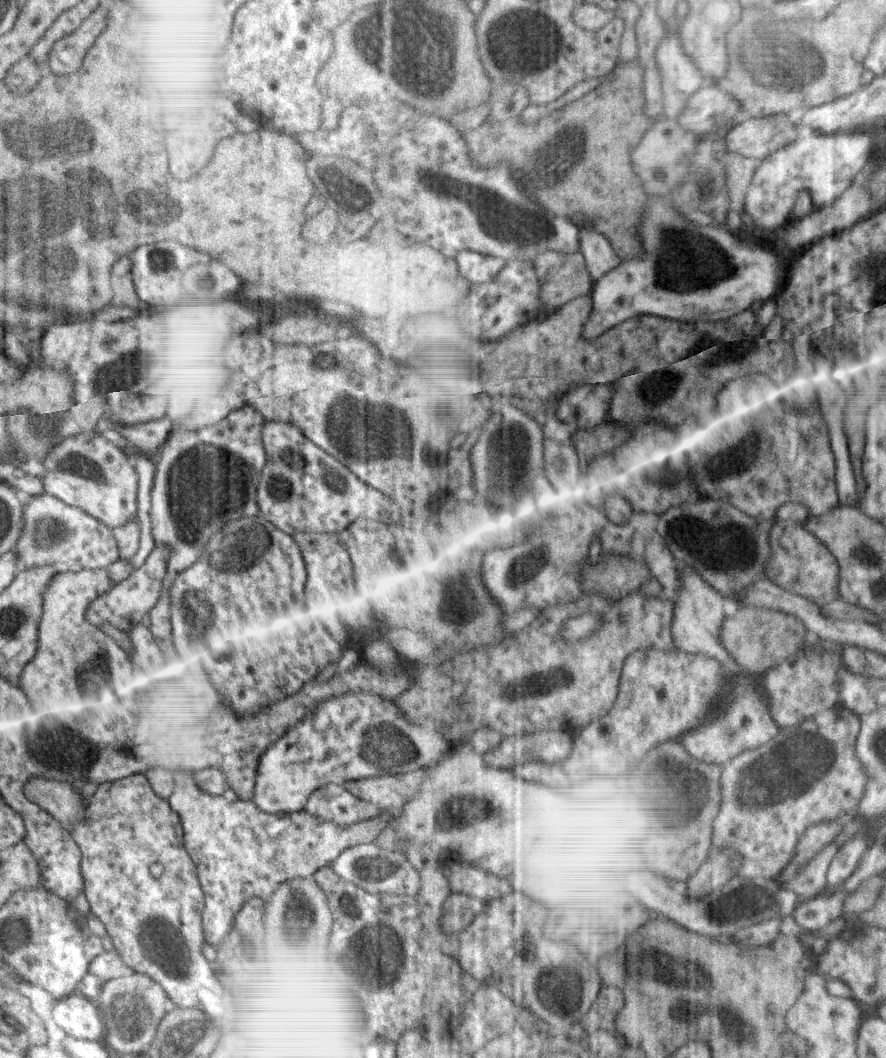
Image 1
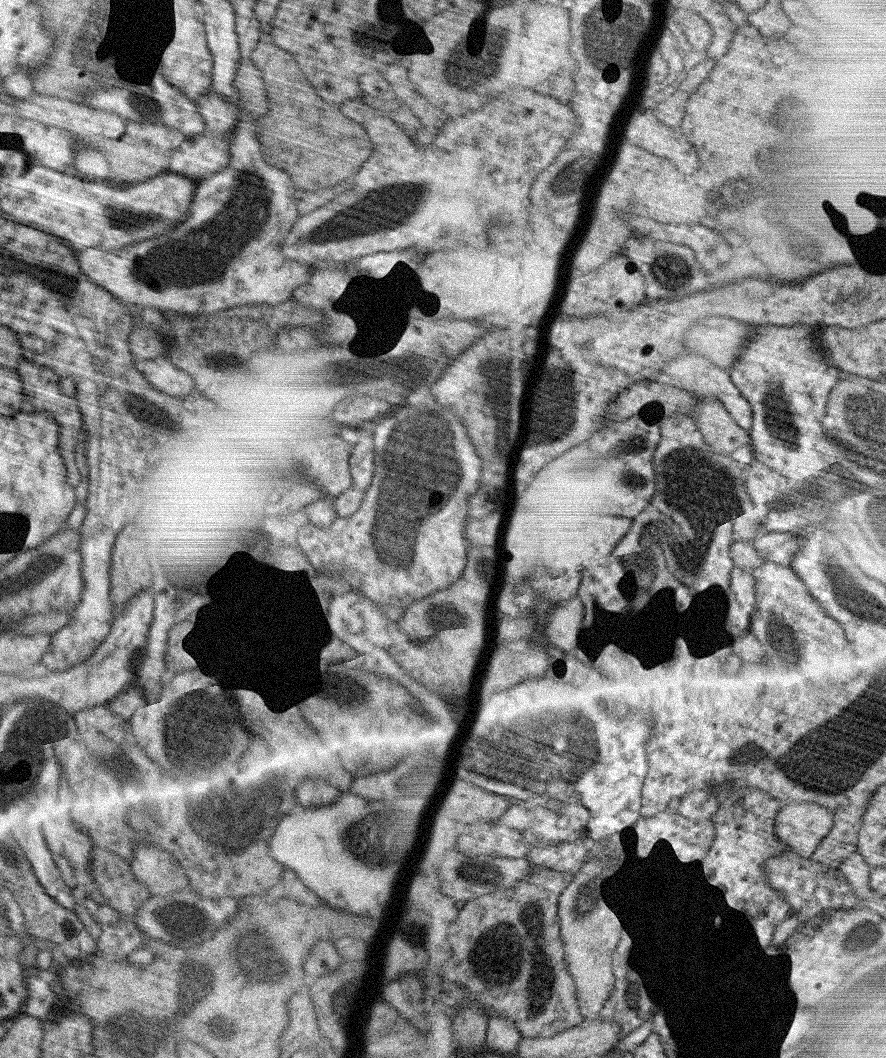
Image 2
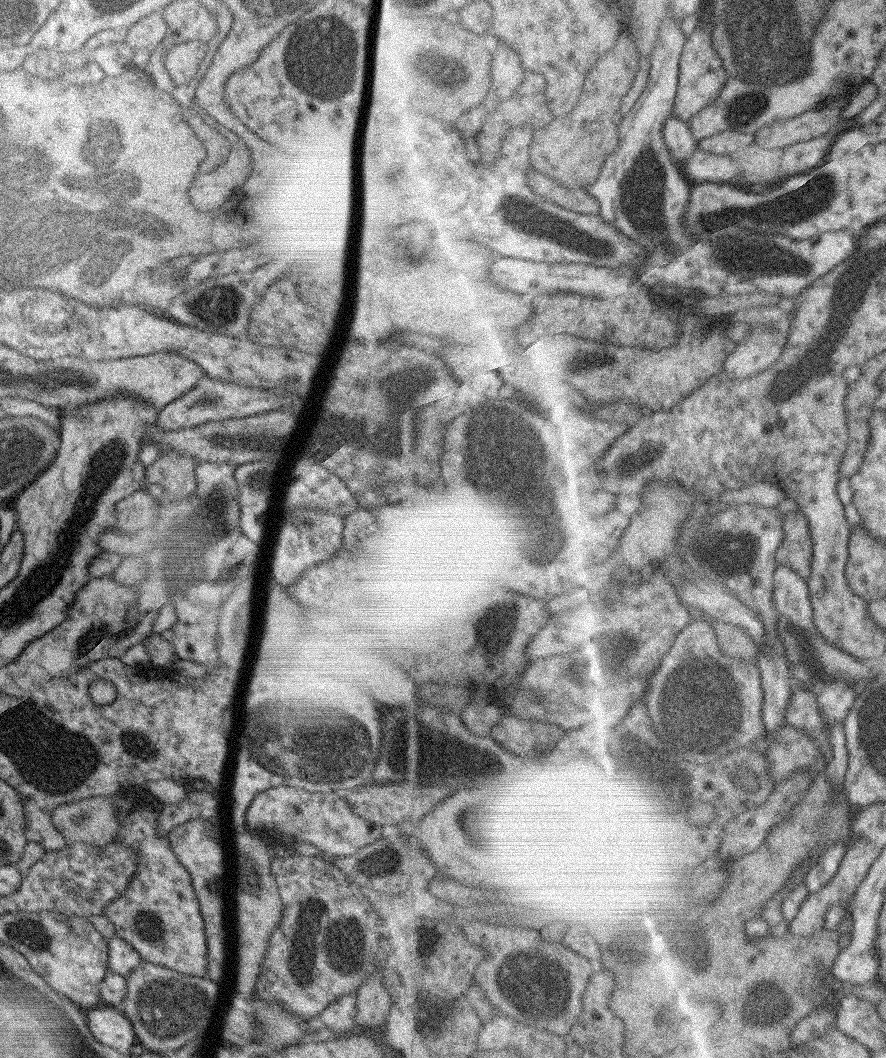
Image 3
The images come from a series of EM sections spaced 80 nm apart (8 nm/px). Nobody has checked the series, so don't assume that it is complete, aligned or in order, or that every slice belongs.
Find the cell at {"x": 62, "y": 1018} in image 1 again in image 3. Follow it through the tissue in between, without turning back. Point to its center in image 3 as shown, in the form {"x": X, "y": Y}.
{"x": 108, "y": 1027}

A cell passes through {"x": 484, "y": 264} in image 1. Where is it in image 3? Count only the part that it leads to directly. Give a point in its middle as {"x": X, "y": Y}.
{"x": 643, "y": 194}

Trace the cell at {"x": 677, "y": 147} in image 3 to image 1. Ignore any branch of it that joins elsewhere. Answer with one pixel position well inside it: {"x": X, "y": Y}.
{"x": 682, "y": 77}

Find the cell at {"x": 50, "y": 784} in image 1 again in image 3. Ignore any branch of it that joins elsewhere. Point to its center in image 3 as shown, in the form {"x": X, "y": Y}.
{"x": 92, "y": 821}

